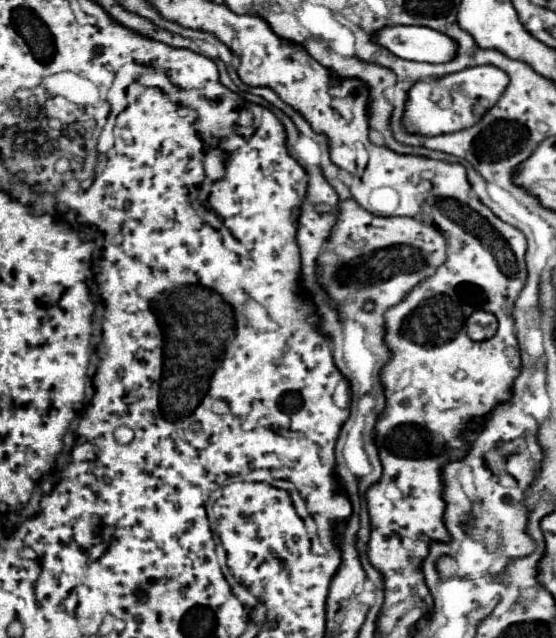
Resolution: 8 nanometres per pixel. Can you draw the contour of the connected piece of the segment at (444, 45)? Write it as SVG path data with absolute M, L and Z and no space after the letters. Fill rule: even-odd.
M384 27L378 31L376 41L394 55L408 61L444 63L456 57L456 41L430 27Z

